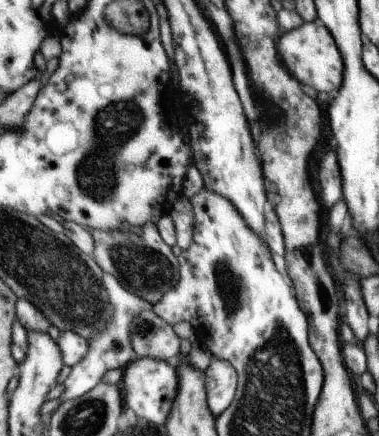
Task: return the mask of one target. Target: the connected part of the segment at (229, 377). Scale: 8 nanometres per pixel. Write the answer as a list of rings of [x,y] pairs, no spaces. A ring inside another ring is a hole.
[[[215,358],[211,359],[204,373],[207,404],[217,418],[233,400],[237,373],[230,362]]]

